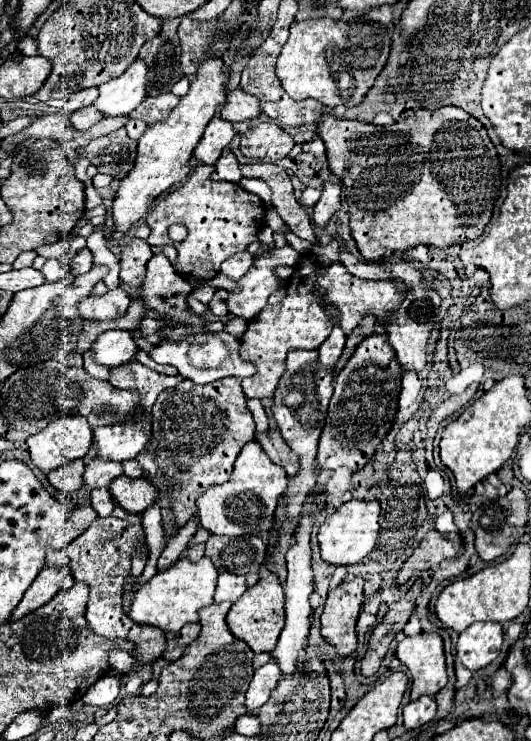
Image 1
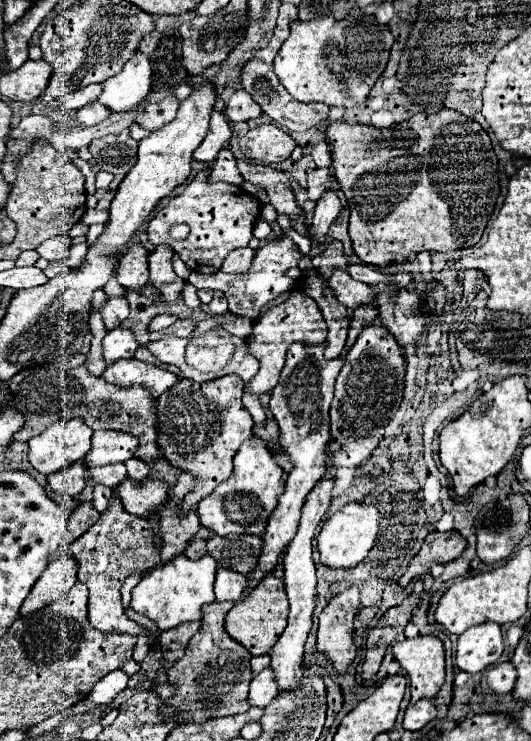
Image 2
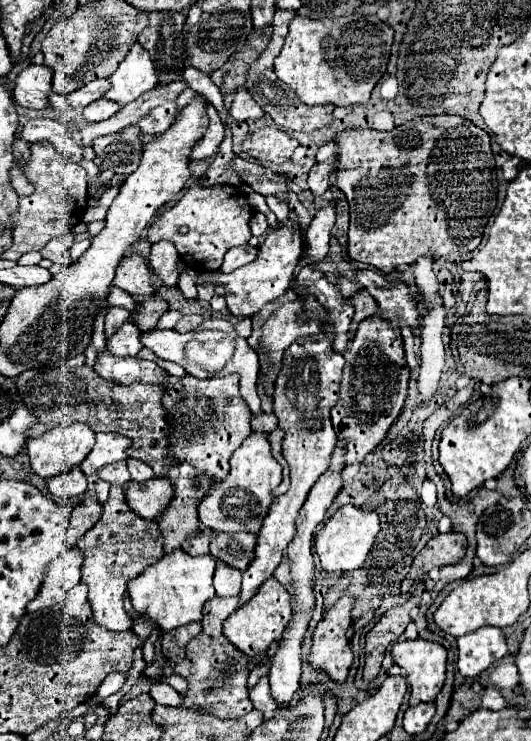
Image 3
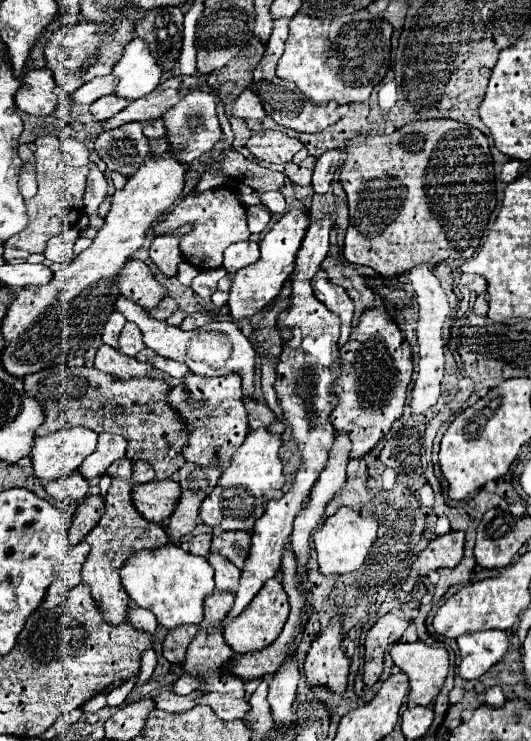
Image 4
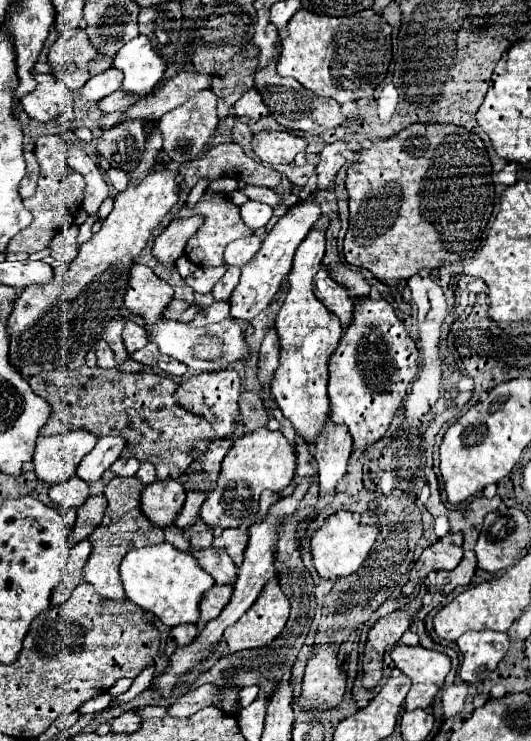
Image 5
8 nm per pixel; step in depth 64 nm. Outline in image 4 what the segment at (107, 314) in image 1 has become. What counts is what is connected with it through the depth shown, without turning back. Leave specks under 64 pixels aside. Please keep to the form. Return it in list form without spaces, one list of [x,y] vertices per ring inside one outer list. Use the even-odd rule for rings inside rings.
[[[114,310],[114,312],[108,316],[106,324],[104,324],[104,336],[102,336],[104,344],[108,344],[108,346],[114,346],[114,348],[116,348],[116,340],[118,340],[120,330],[124,328],[124,324],[126,324],[124,314],[122,314],[122,312],[118,312],[118,310]]]

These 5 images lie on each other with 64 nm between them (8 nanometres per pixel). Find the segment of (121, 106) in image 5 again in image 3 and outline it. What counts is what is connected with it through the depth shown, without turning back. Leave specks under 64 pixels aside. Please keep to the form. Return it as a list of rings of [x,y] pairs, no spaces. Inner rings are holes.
[[[96,100],[92,104],[88,104],[84,110],[82,110],[82,116],[86,122],[100,122],[100,120],[106,120],[110,116],[114,116],[118,112],[116,104],[112,104],[110,100]]]

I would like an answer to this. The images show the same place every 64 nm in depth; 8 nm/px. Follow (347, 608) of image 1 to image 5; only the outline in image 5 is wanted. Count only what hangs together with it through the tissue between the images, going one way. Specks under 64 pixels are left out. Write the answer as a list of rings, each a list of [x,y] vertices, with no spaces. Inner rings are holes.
[[[330,642],[316,648],[306,664],[300,704],[304,706],[304,710],[332,708],[340,704],[344,692],[346,692],[346,672],[340,666],[334,644]]]

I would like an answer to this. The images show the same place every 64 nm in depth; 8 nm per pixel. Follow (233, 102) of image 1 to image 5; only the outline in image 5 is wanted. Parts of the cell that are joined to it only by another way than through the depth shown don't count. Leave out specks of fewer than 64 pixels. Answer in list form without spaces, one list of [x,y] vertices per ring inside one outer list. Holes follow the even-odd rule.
[[[252,88],[248,92],[244,92],[244,96],[234,104],[234,116],[238,118],[254,118],[254,120],[260,120],[264,116],[268,116],[268,108],[264,106],[260,94]]]

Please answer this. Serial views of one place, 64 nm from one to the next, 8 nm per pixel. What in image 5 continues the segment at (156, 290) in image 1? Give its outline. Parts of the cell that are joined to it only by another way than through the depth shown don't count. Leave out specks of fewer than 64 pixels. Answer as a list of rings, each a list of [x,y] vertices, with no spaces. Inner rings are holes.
[[[200,216],[186,220],[172,220],[168,228],[160,236],[156,236],[152,244],[152,256],[168,270],[172,270],[176,266],[176,260],[184,256],[186,240],[200,228],[200,224],[202,224]]]

